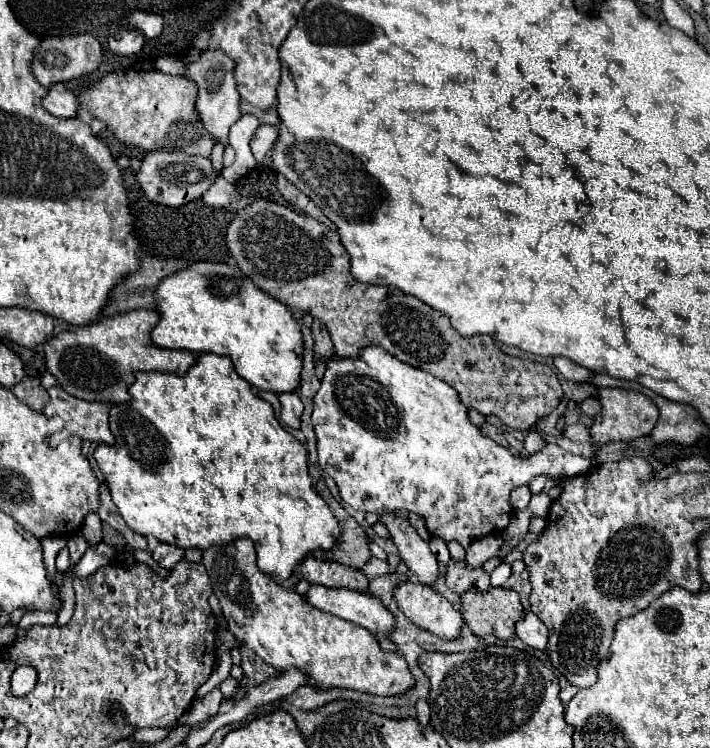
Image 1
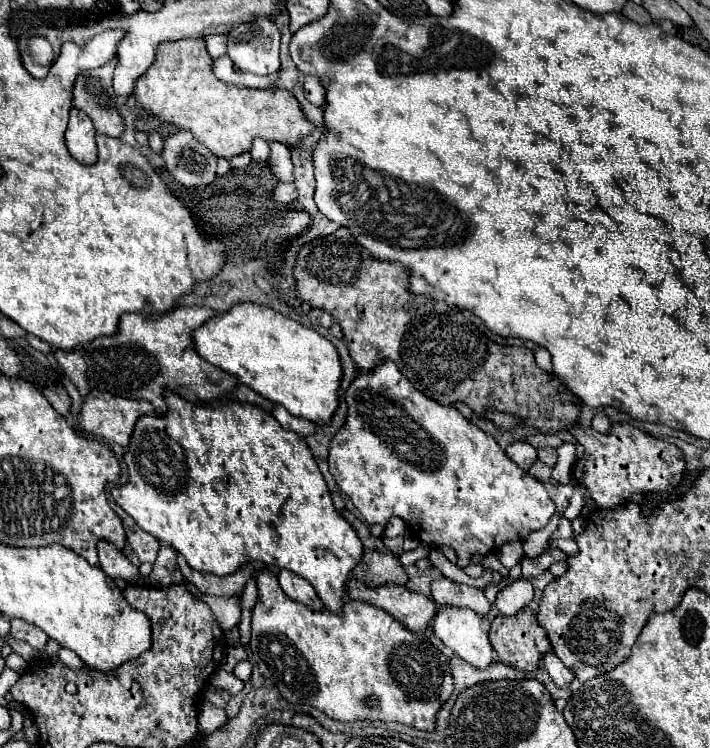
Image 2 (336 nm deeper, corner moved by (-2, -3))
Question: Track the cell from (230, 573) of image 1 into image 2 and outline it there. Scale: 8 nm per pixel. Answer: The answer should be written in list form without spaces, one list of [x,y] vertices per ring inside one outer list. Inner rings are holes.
[[[258,571],[256,573],[256,581],[258,581],[258,603],[252,609],[252,639],[250,639],[250,653],[252,653],[252,661],[260,667],[260,673],[270,679],[280,695],[290,701],[290,703],[304,703],[310,707],[320,709],[322,713],[326,713],[330,719],[342,721],[342,723],[350,723],[350,721],[384,721],[384,723],[402,723],[402,725],[410,725],[414,729],[420,731],[434,731],[436,727],[436,713],[440,711],[440,707],[450,699],[452,691],[454,691],[454,679],[450,673],[450,659],[446,653],[442,653],[436,645],[430,643],[430,637],[424,639],[422,635],[416,635],[412,631],[408,631],[400,621],[396,621],[390,613],[386,613],[380,607],[368,605],[364,601],[348,601],[344,605],[344,615],[336,615],[330,611],[312,611],[310,607],[292,601],[288,595],[284,595],[284,591],[280,589],[280,585],[276,583],[276,575],[270,571]]]

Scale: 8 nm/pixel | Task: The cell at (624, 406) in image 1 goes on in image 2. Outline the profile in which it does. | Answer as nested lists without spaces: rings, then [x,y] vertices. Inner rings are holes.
[[[612,423],[610,433],[598,433],[588,425],[568,429],[584,447],[582,459],[572,465],[572,477],[584,485],[600,509],[614,509],[626,503],[634,493],[670,491],[680,485],[684,473],[684,453],[672,445],[650,437],[628,423]]]

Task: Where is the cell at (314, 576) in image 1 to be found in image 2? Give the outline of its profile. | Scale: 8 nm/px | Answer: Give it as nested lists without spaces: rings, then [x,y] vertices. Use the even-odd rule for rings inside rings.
[[[350,579],[348,597],[388,611],[394,619],[404,623],[414,633],[426,631],[432,625],[432,619],[438,611],[434,599],[410,591],[404,585],[380,585],[372,589],[364,587],[364,583],[356,579]]]

